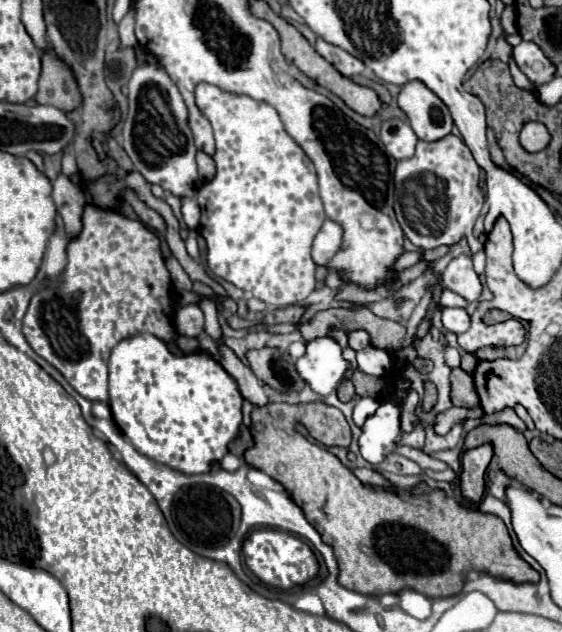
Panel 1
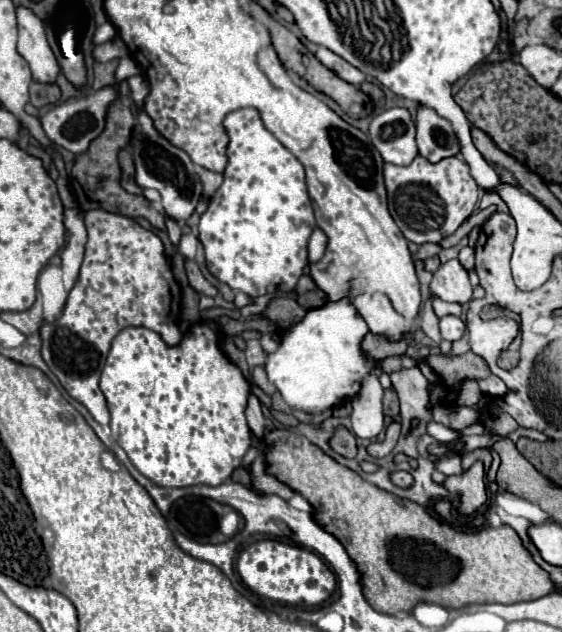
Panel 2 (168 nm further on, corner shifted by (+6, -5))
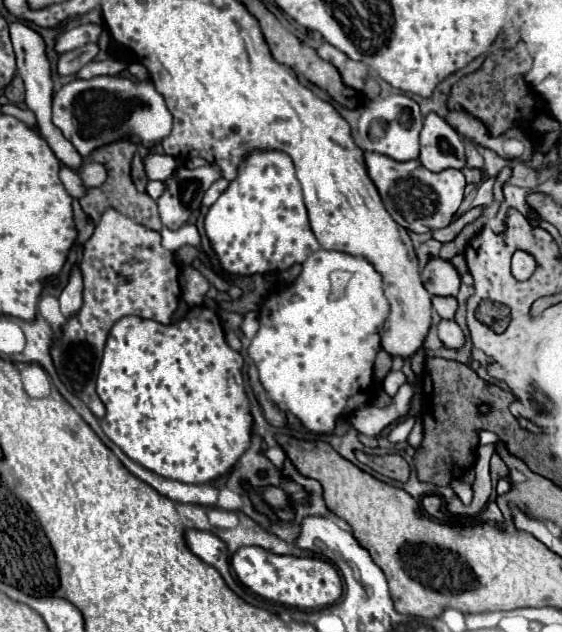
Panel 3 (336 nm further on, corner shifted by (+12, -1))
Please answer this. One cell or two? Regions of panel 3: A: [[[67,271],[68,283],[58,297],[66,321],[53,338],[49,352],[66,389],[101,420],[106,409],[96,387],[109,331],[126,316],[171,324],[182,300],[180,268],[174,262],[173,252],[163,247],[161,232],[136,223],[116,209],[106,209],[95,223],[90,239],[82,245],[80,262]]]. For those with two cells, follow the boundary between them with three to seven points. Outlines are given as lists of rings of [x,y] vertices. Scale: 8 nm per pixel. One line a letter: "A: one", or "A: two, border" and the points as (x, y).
A: two, border (78, 263), (82, 276), (81, 306), (74, 314), (66, 318)

